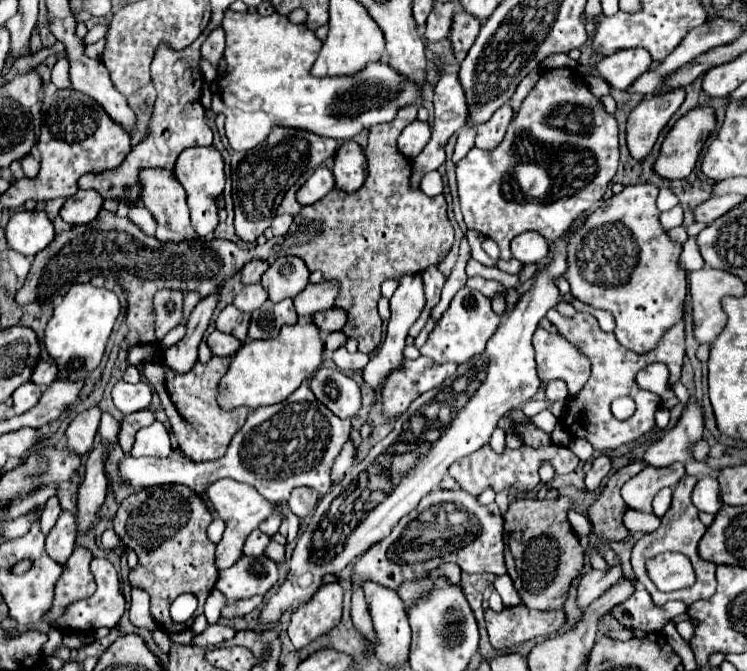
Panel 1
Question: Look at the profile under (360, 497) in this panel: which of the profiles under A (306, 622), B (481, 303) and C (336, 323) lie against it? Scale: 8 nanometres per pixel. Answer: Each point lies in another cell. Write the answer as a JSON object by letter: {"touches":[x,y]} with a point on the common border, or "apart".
{"A":{"touches":[309,600]},"B":{"touches":[486,344]},"C":"apart"}

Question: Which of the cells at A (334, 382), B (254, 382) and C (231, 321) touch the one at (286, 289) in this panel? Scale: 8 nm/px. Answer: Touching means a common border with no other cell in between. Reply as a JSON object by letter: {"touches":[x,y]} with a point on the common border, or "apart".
{"A":"apart","B":"apart","C":"apart"}

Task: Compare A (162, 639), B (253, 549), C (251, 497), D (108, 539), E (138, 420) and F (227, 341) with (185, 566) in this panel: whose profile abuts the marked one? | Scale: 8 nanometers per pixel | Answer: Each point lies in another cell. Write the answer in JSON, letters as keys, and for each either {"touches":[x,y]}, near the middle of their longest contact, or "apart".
{"A":{"touches":[163,630]},"B":"apart","C":{"touches":[214,559]},"D":{"touches":[119,537]},"E":"apart","F":"apart"}

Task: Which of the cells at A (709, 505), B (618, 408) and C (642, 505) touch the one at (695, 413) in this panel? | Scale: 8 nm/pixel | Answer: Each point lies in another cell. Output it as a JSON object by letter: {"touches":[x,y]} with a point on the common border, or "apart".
{"A":{"touches":[707,476]},"B":"apart","C":{"touches":[670,464]}}

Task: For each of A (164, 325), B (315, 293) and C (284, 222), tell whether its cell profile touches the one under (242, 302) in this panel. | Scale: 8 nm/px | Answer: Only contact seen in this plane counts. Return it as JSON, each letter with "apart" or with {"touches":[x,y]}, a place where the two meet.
{"A":"apart","B":"apart","C":"apart"}

